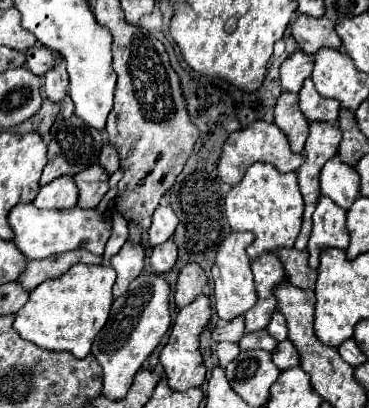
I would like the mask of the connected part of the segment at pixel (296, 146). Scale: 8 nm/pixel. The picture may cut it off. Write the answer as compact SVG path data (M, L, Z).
M282 91L282 95L276 101L276 107L274 107L274 123L288 137L290 149L294 153L300 153L304 149L310 123L304 119L304 115L298 109L298 95L296 93Z

